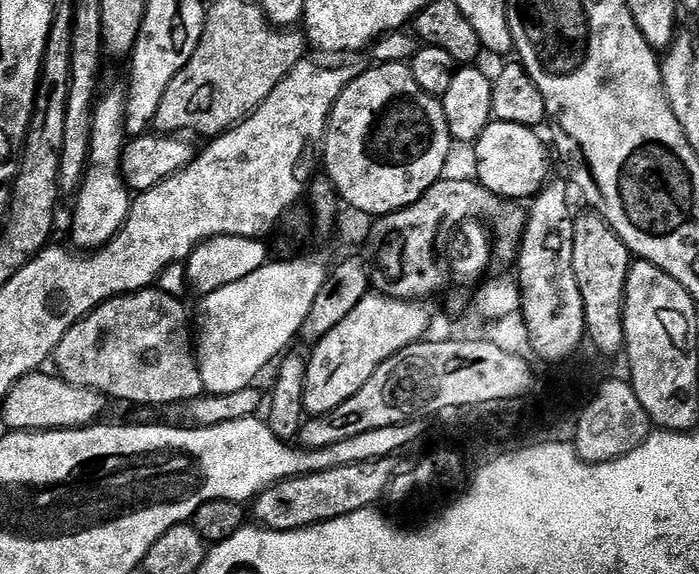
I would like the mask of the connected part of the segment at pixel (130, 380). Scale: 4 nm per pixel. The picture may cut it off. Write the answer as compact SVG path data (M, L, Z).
M158 289L113 296L77 321L53 351L52 360L56 362L57 375L70 385L103 392L111 399L142 404L186 404L203 395L201 375L192 345L190 314L176 297Z

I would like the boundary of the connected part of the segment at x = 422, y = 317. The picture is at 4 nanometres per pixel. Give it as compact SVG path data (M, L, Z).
M369 294L323 336L311 349L312 357L307 357L305 370L303 411L309 417L324 416L332 412L342 402L354 398L366 382L394 354L406 346L419 344L424 339L427 326L433 320L433 313L428 313L428 304L418 300L399 300L387 294Z

